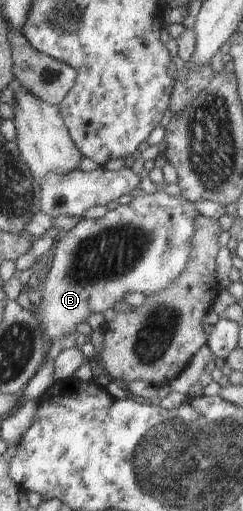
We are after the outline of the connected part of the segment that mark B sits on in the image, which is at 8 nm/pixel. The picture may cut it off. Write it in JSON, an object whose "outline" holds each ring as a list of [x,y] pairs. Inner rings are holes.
{"outline":[[[165,192],[137,195],[129,204],[119,205],[98,219],[81,219],[67,232],[63,232],[55,245],[55,256],[49,273],[43,284],[41,303],[32,307],[37,324],[43,330],[43,336],[50,343],[69,334],[77,334],[77,326],[86,322],[91,314],[103,314],[109,308],[121,305],[121,298],[129,292],[139,292],[153,296],[169,288],[175,278],[187,266],[191,244],[195,236],[195,218],[200,214],[195,204],[185,200],[182,195],[173,197]]]}

